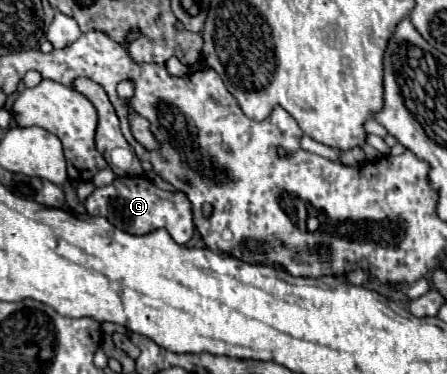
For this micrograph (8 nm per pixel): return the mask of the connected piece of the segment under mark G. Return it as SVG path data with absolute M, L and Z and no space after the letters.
M116 177L110 185L98 187L86 201L86 211L88 215L104 217L108 219L114 227L132 233L132 235L144 235L154 229L164 227L170 237L184 245L190 241L194 233L194 219L192 219L192 205L188 197L182 191L164 191L158 189L148 177Z

